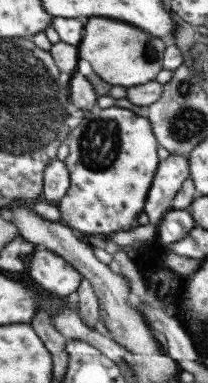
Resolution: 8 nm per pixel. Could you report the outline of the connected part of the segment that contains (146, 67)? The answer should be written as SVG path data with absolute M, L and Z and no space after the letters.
M88 17L83 26L83 35L78 43L77 58L89 65L89 68L102 81L110 85L130 88L152 81L162 69L162 55L166 42L156 39L144 30L136 29L126 22L105 17Z

